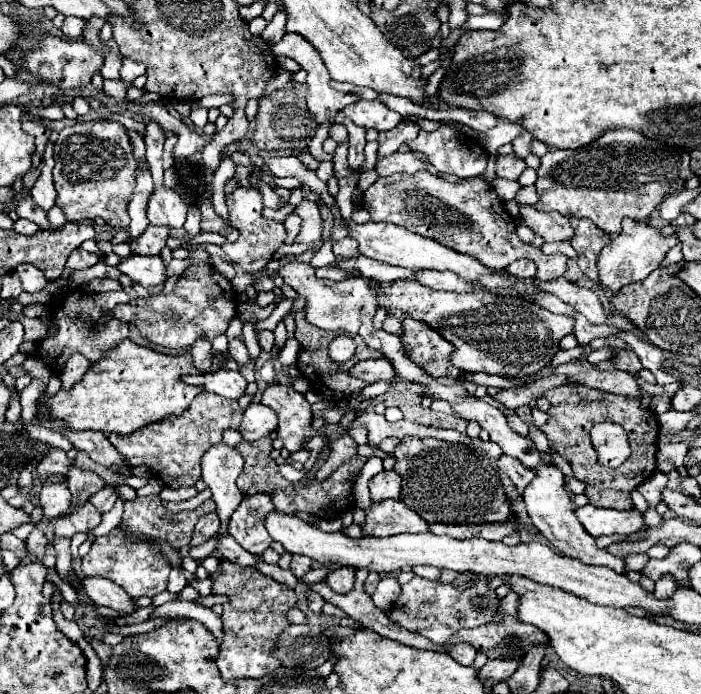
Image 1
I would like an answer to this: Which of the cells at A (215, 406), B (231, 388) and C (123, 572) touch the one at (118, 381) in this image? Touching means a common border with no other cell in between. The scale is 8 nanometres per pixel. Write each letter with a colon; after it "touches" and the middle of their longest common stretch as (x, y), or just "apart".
A: touches (158, 420)
B: touches (193, 384)
C: apart

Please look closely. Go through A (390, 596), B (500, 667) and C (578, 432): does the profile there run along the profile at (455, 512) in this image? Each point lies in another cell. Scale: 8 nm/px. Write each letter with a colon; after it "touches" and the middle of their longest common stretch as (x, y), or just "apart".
A: apart
B: apart
C: apart

